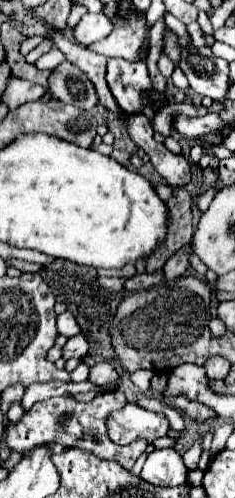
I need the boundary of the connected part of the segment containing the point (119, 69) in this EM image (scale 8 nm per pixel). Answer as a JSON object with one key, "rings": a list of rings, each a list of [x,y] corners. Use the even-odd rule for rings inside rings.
{"rings":[[[108,59],[106,81],[116,103],[128,115],[144,113],[144,95],[148,97],[148,107],[154,111],[160,111],[166,105],[154,99],[154,85],[148,77],[144,61],[132,63],[126,59]]]}

